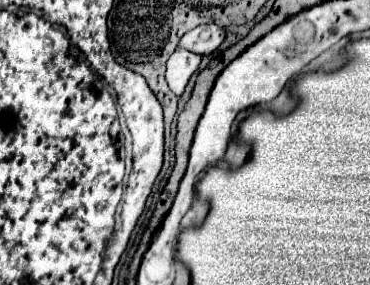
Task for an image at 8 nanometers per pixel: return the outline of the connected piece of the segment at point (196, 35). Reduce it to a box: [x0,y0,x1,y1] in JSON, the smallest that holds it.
[180,25,224,55]

